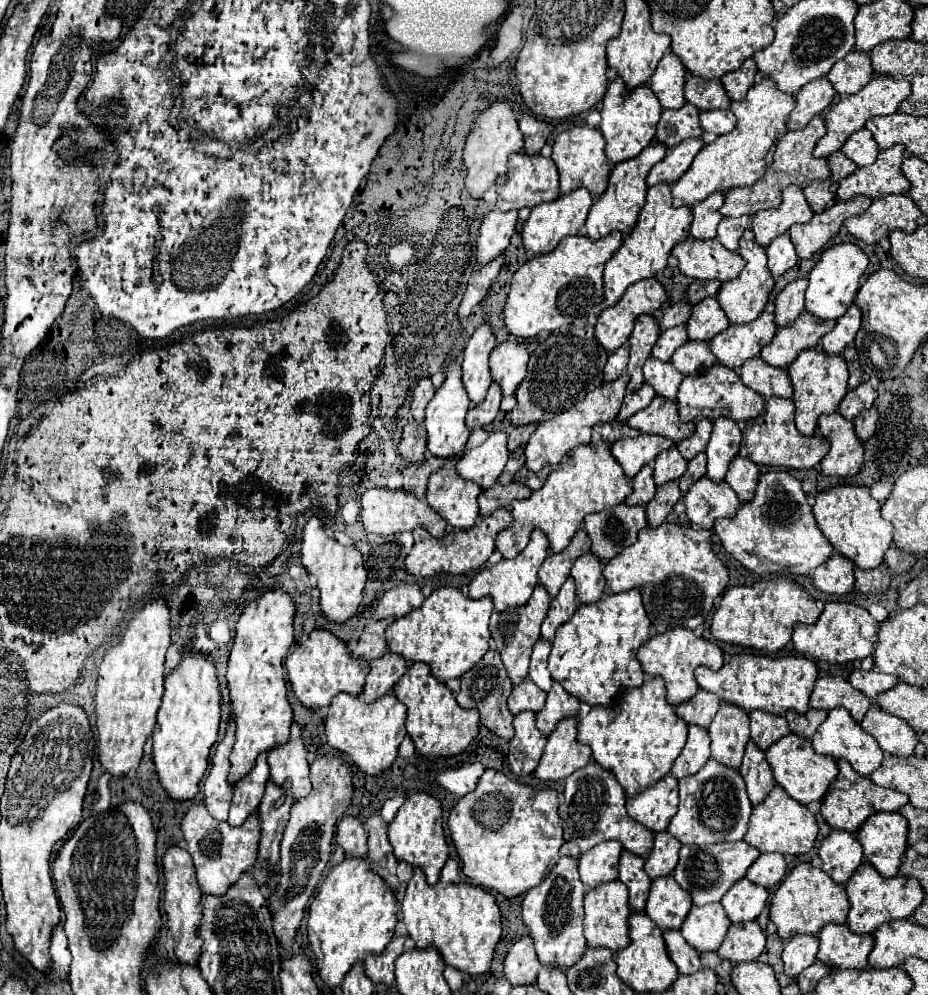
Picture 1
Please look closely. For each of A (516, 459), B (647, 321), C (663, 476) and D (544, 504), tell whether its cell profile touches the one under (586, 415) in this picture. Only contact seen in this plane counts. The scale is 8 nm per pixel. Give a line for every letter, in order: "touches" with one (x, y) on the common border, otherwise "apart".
A: touches (524, 456)
B: touches (628, 380)
C: apart
D: touches (572, 452)

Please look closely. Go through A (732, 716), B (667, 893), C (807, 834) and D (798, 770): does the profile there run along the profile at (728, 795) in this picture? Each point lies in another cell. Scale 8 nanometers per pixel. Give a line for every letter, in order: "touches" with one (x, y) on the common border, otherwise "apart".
A: touches (723, 764)
B: apart
C: touches (748, 822)
D: apart

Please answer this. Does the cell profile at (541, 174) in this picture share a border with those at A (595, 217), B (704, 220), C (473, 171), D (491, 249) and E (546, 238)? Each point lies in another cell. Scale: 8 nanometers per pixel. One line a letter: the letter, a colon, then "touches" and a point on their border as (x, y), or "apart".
A: apart
B: apart
C: touches (507, 166)
D: touches (504, 211)
E: touches (545, 201)

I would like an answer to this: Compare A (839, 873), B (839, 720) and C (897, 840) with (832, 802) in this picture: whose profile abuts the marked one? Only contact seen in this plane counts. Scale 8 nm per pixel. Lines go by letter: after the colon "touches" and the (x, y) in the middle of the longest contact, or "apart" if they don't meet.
A: touches (845, 831)
B: touches (852, 768)
C: touches (872, 815)

